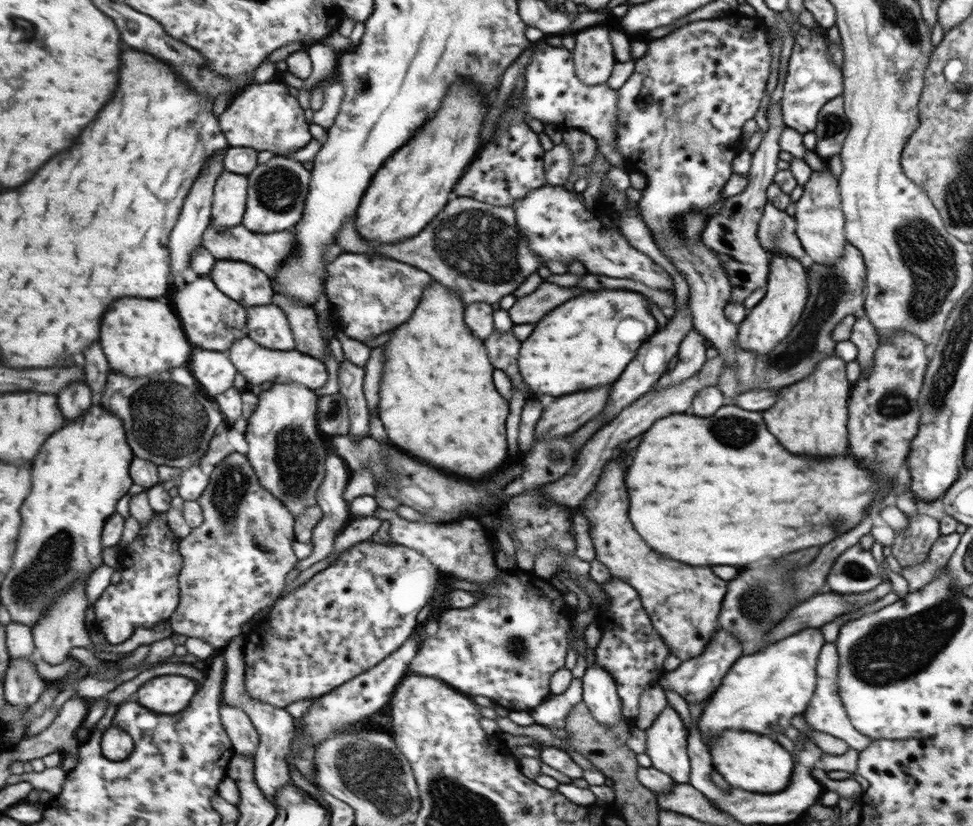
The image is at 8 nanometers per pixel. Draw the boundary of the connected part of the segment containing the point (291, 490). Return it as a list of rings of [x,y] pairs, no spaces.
[[[280,382],[274,386],[274,392],[262,392],[259,397],[262,402],[248,421],[246,430],[250,448],[247,455],[262,484],[300,518],[310,508],[319,506],[318,494],[326,480],[328,454],[332,449],[320,426],[321,397],[314,389],[298,382]]]

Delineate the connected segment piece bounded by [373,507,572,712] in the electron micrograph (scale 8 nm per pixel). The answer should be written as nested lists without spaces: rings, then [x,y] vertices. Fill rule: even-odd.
[[[376,508],[374,517],[390,523],[390,535],[398,545],[404,545],[432,559],[442,572],[458,580],[480,584],[480,599],[468,608],[446,608],[438,618],[438,631],[432,637],[424,636],[417,656],[410,662],[408,676],[430,676],[444,680],[467,695],[490,697],[495,705],[508,711],[532,712],[540,707],[551,694],[549,683],[552,676],[564,668],[568,652],[570,611],[566,608],[564,594],[556,590],[548,579],[536,578],[530,571],[503,570],[496,565],[495,545],[487,529],[477,518],[462,518],[450,523],[428,523],[422,520],[409,521],[396,511]]]

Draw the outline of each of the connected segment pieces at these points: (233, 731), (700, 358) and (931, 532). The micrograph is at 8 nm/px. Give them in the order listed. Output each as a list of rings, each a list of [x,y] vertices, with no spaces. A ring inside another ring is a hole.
[[[224,704],[222,719],[233,740],[236,754],[244,754],[244,756],[255,759],[262,739],[252,718],[244,709]]]
[[[692,328],[682,342],[678,350],[678,362],[672,371],[665,371],[665,373],[654,383],[654,390],[656,388],[668,388],[680,384],[688,380],[702,368],[706,359],[706,338]]]
[[[922,510],[907,518],[908,527],[895,532],[896,537],[891,546],[892,554],[904,569],[926,563],[932,545],[940,538],[939,521]]]

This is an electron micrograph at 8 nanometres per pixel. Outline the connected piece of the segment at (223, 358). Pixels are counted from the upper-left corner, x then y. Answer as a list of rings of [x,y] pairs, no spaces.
[[[204,349],[195,351],[189,367],[201,385],[215,397],[234,387],[239,372],[228,353]]]

